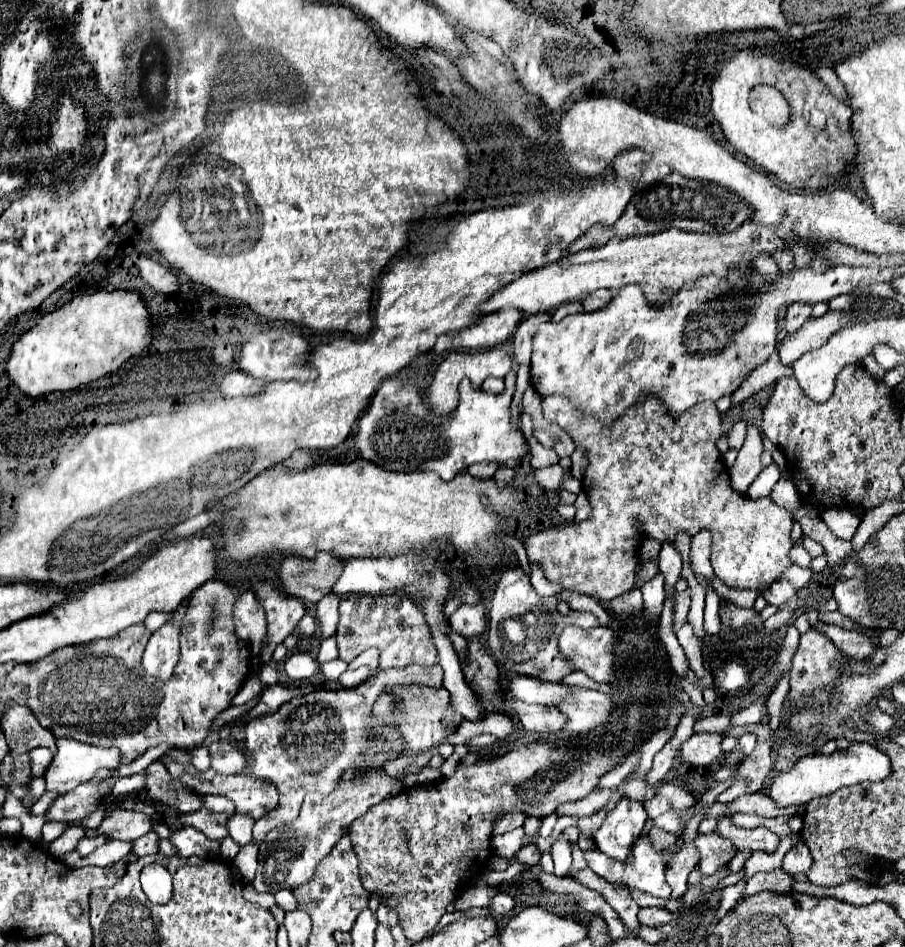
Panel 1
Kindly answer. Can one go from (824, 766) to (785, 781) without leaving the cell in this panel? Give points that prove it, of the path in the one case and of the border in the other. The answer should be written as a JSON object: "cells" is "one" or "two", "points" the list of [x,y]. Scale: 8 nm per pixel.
{"cells":"one","points":[[822,776]]}

